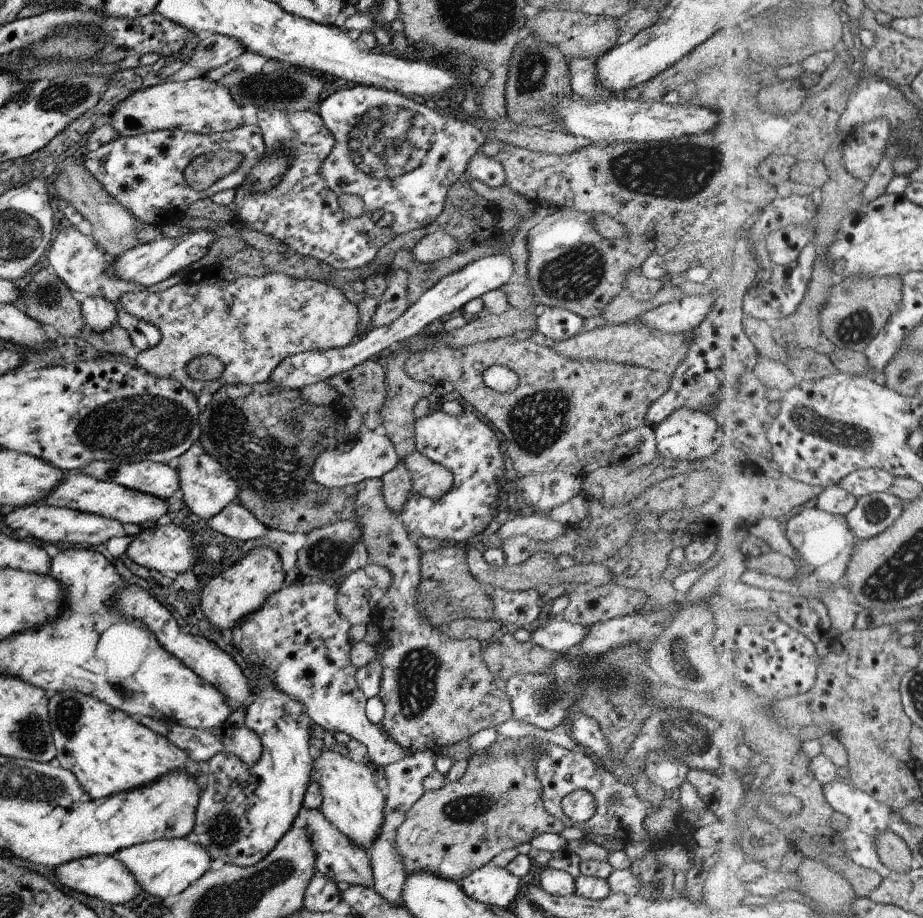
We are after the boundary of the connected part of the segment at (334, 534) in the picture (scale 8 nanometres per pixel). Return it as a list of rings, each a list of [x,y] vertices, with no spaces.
[[[353,520],[337,521],[306,533],[303,548],[297,552],[297,570],[303,576],[319,578],[321,582],[336,582],[353,570],[367,564],[368,554],[361,540],[360,528]]]

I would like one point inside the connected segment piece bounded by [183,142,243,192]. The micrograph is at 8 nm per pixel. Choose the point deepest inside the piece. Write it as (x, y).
(204, 170)

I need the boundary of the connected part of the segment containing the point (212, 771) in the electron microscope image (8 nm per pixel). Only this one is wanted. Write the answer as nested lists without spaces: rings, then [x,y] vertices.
[[[259,673],[257,688],[252,692],[253,701],[244,709],[243,727],[258,736],[261,750],[257,760],[250,766],[237,756],[223,752],[209,759],[208,773],[204,775],[203,788],[198,796],[191,830],[183,837],[190,843],[197,843],[208,852],[210,860],[221,860],[238,867],[248,867],[267,856],[268,852],[291,827],[293,818],[302,806],[302,800],[311,776],[311,757],[307,753],[309,724],[302,704],[278,691],[272,683]]]

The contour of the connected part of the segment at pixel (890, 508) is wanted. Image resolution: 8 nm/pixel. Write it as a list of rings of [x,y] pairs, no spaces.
[[[891,492],[871,493],[862,496],[855,505],[855,508],[846,514],[846,519],[850,529],[861,541],[873,538],[882,532],[885,532],[904,511],[905,503]]]

